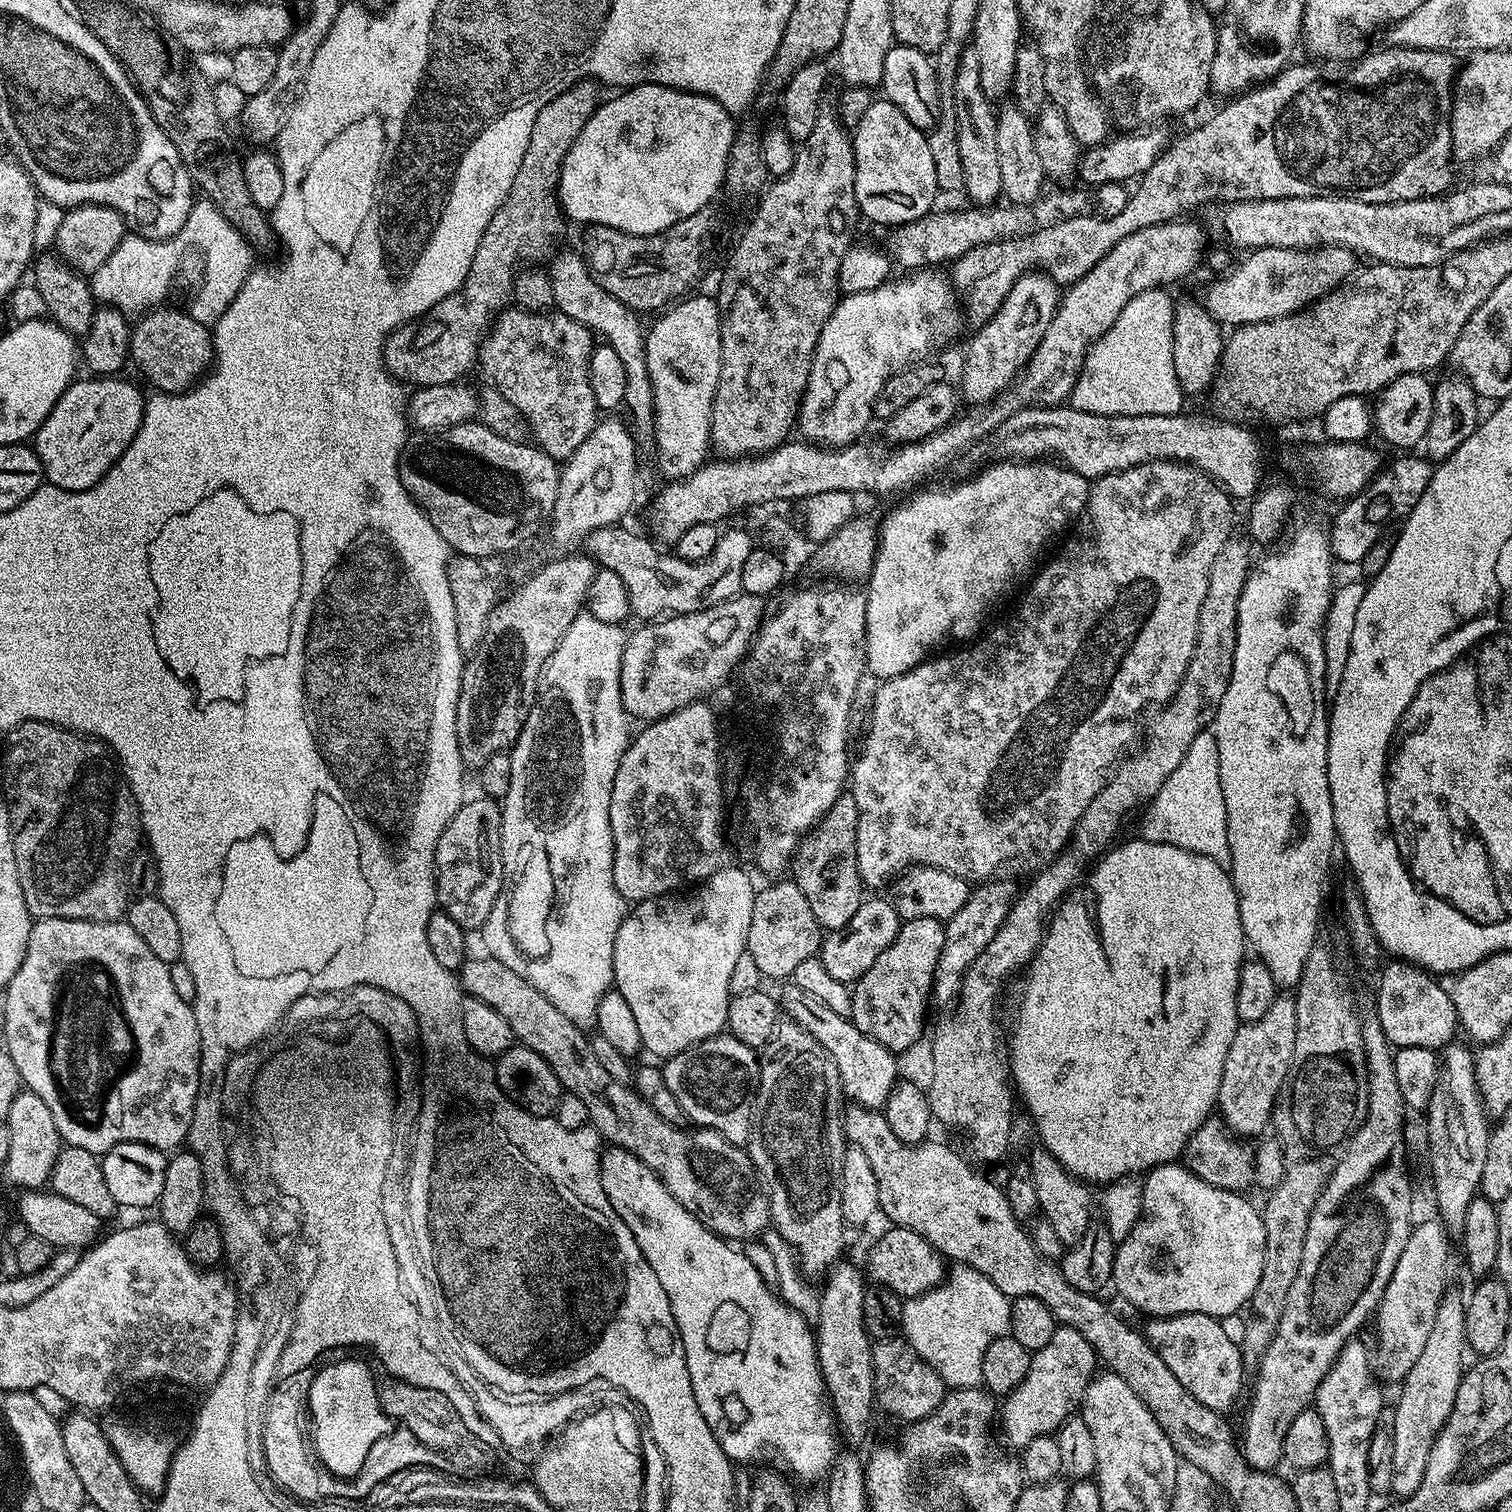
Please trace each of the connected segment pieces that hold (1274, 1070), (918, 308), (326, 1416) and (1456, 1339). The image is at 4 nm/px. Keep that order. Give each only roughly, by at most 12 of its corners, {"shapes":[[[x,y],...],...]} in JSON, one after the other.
{"shapes":[[[1296,1001],[1241,1023],[1218,1090],[1228,1131],[1269,1127],[1294,1054]],[[943,271],[849,292],[820,331],[798,432],[833,450],[886,378],[959,334]],[[342,1363],[311,1388],[316,1454],[354,1473],[392,1430],[371,1376]],[[1440,1300],[1399,1385],[1397,1497],[1422,1482],[1466,1371],[1464,1306]]]}

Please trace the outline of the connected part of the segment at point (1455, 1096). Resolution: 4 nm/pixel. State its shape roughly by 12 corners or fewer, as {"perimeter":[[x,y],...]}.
{"perimeter":[[1472,1050],[1439,1055],[1426,1109],[1437,1217],[1465,1224],[1491,1132]]}

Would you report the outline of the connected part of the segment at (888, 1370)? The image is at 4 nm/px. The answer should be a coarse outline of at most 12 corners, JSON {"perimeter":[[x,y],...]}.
{"perimeter":[[903,1338],[873,1347],[875,1403],[903,1422],[934,1414],[942,1377]]}

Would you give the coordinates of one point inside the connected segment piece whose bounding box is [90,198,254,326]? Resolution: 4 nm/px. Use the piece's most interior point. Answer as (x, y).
(134, 279)

